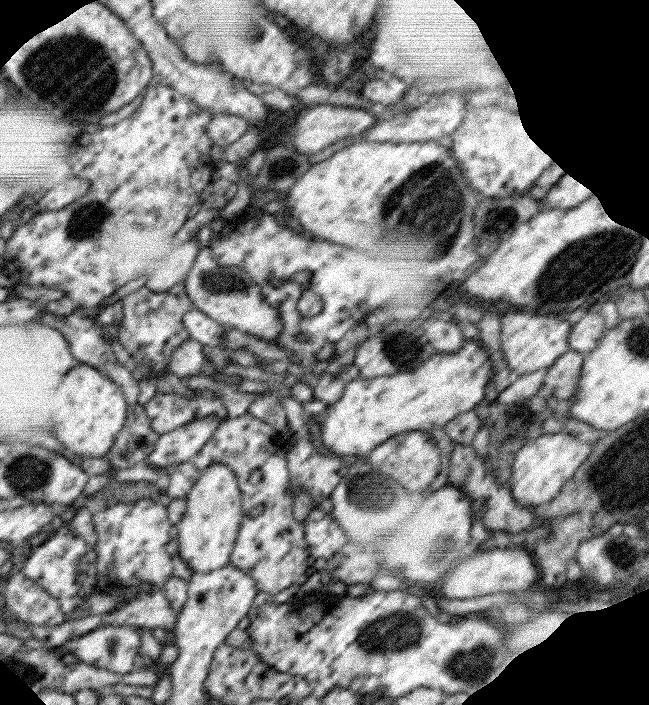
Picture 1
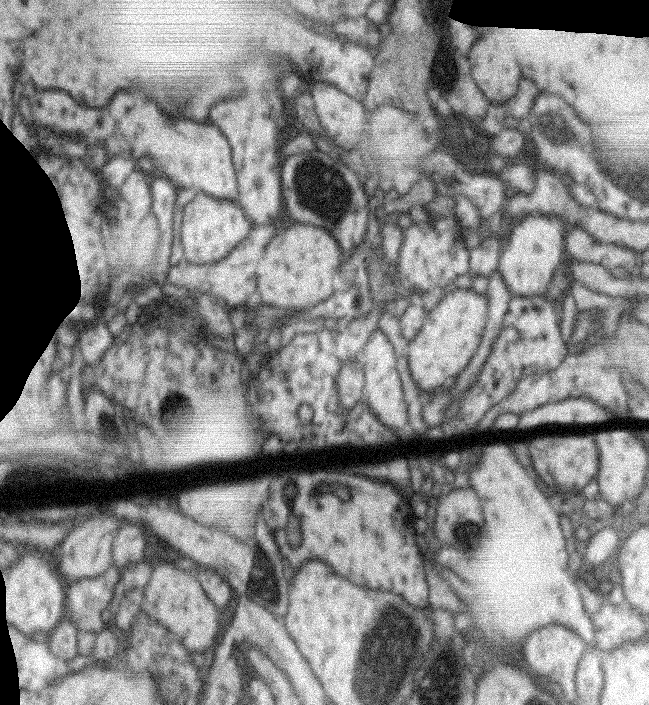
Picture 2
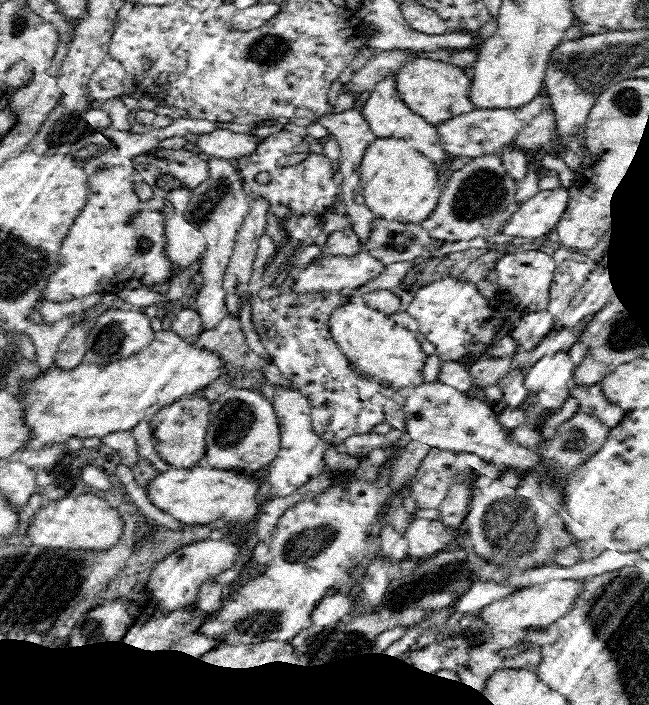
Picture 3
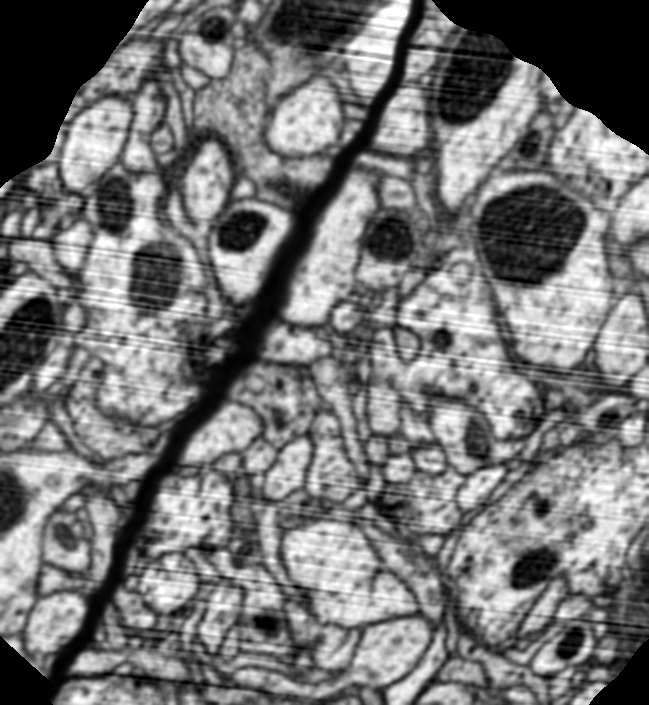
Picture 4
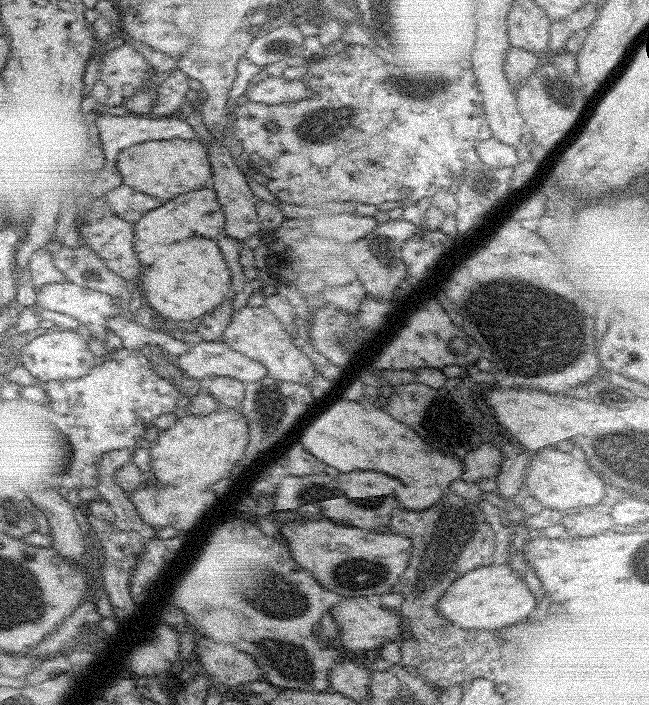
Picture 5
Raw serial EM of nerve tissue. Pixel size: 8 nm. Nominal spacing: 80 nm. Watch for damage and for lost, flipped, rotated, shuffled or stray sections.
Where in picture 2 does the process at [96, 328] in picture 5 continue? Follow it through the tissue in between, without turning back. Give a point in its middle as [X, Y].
[343, 117]

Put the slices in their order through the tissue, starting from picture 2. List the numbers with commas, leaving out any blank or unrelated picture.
2, 3, 1, 4, 5

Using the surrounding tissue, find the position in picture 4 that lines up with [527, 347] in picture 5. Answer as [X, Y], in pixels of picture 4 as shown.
[509, 229]

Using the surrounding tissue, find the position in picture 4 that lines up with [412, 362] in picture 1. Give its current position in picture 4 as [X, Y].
[376, 230]

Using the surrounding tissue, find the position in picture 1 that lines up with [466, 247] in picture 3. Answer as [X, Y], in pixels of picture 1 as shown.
[81, 500]

